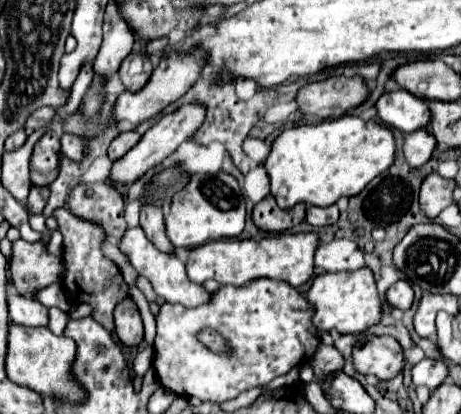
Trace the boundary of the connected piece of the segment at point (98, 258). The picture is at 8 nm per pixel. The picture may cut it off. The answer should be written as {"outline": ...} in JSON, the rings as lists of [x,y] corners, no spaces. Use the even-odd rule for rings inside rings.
{"outline":[[[58,207],[52,215],[58,221],[58,231],[64,237],[64,253],[62,253],[64,277],[62,277],[62,283],[70,295],[70,301],[90,305],[92,317],[106,331],[114,333],[112,311],[120,301],[128,299],[130,293],[128,293],[128,285],[124,283],[118,265],[102,253],[102,243],[106,239],[106,233],[102,231],[102,227],[98,223],[80,219],[74,213],[70,213],[66,207]]]}

